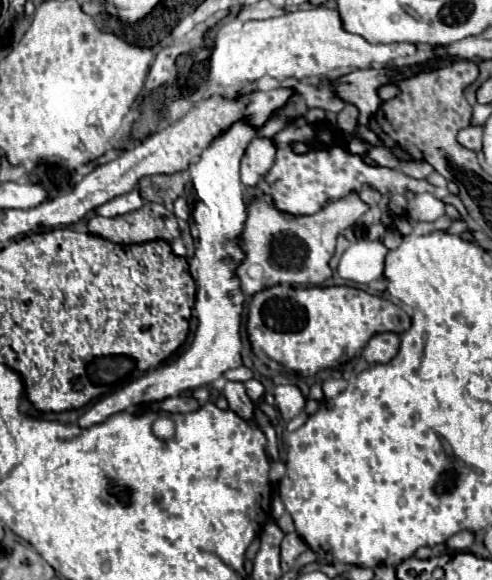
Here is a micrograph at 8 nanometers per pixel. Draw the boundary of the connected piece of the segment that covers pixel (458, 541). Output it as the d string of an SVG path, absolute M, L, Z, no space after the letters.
M457 533L455 537L449 537L445 541L447 549L455 549L455 551L465 551L469 549L473 543L473 533Z

